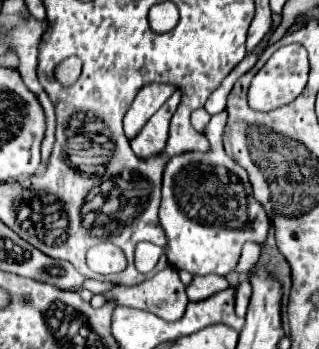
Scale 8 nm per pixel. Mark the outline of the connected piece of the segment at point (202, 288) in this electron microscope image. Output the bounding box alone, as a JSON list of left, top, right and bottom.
[186,276,230,302]

